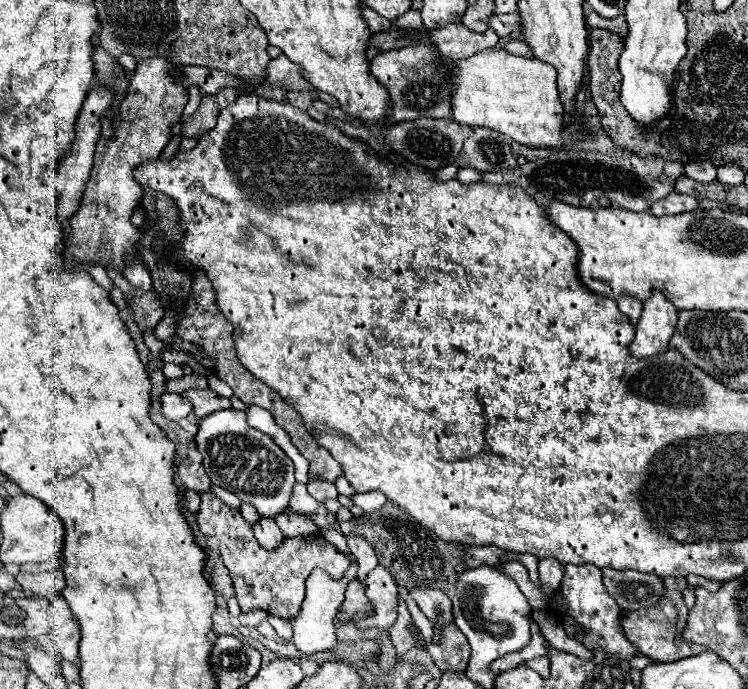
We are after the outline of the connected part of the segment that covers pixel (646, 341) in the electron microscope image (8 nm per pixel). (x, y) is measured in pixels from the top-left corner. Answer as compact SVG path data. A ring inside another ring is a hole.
M652 294L648 302L644 302L642 318L636 324L636 336L628 346L630 354L634 358L650 358L656 354L664 354L676 330L676 322L676 308L662 294Z

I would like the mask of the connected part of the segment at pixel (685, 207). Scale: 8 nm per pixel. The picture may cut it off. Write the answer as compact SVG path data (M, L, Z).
M668 194L666 198L658 200L652 204L650 208L650 214L654 216L668 216L668 214L682 214L682 212L690 212L690 210L696 210L698 208L698 202L696 198L692 196L686 196L686 194Z

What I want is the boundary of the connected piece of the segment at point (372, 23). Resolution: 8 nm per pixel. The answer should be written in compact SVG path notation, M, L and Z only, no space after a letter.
M364 8L362 10L362 18L366 20L366 24L368 24L368 28L372 32L376 32L376 30L388 30L388 26L390 26L390 22L386 18L382 18L380 14L376 14L372 8Z

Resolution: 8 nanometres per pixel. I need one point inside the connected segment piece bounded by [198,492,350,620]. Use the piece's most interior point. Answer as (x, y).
(273, 581)

